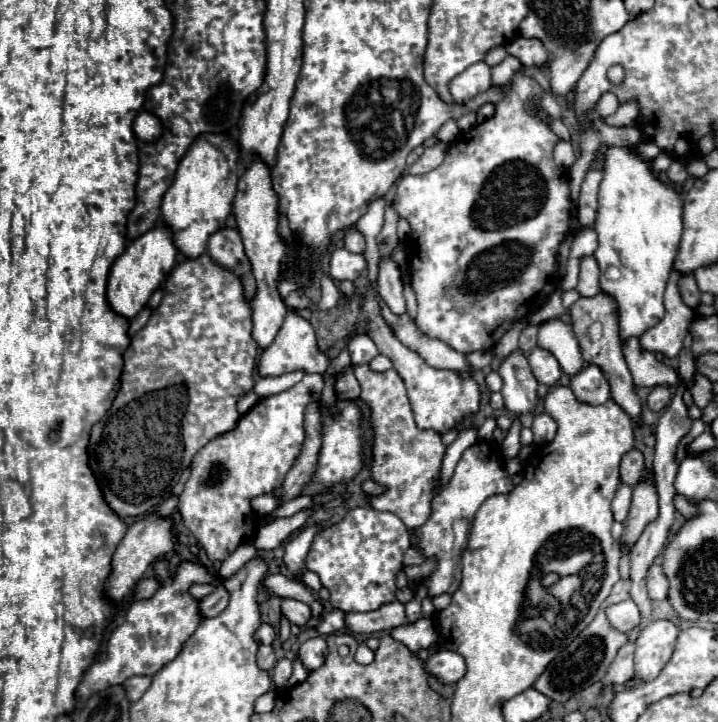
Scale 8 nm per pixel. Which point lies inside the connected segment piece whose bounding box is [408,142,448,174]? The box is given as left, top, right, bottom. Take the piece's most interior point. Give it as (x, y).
(432, 158)

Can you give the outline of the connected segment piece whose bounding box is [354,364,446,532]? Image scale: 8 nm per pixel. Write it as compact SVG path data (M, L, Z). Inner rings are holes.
M358 364L354 366L354 376L362 388L360 400L366 402L372 410L372 426L374 426L374 450L372 450L372 478L378 484L384 484L388 490L382 496L376 498L368 498L372 508L382 510L382 512L392 512L396 514L408 530L416 530L420 528L428 518L430 518L430 500L432 500L432 490L436 484L436 478L440 474L440 466L442 466L442 458L444 458L444 444L440 440L438 432L432 430L420 430L416 426L416 422L412 420L412 410L408 406L408 396L406 396L406 388L402 378L398 376L396 370L388 370L388 372L372 372L368 368L368 364Z

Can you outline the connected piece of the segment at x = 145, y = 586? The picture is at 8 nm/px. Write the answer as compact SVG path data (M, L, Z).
M144 578L136 584L136 598L150 598L160 588L160 582L154 578Z

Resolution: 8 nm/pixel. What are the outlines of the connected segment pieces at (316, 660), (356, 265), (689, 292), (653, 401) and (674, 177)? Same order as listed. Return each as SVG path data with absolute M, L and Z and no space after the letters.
M316 636L316 638L310 638L306 640L300 650L298 650L298 660L304 664L304 668L308 672L312 672L314 668L320 668L324 664L328 656L328 648L326 648L326 640Z
M346 248L334 250L330 256L330 276L336 282L350 280L354 282L366 268L366 260L362 254L352 254Z
M684 274L680 278L678 288L680 288L680 296L682 296L682 300L684 300L686 306L696 308L700 304L700 290L698 290L698 284L696 284L696 280L694 280L692 274Z
M656 386L648 396L648 408L652 412L660 412L670 404L670 398L672 398L672 394L670 394L670 390L666 390L666 386Z
M674 160L672 162L672 166L668 168L668 180L672 182L672 184L684 184L686 182L686 168L684 168L684 164L680 164L678 160Z

